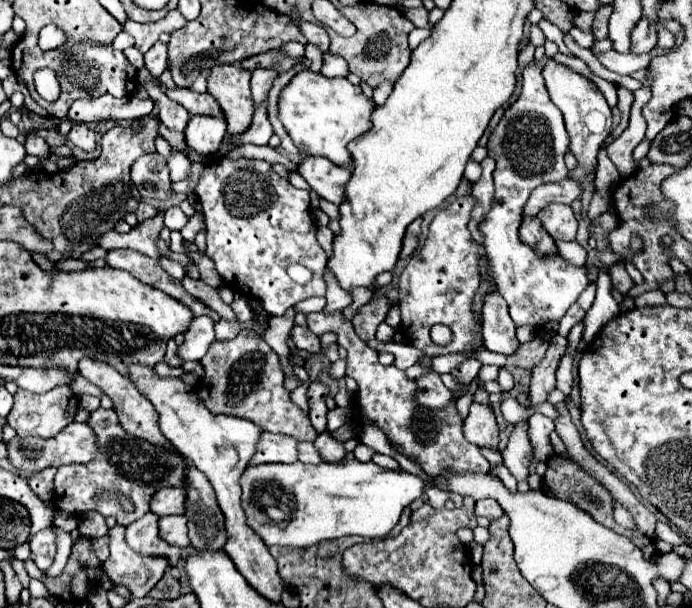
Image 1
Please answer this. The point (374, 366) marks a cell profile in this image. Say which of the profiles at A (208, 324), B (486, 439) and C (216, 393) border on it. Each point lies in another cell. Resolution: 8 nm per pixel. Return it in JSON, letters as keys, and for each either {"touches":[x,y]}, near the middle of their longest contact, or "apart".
{"A":"apart","B":{"touches":[466,437]},"C":"apart"}

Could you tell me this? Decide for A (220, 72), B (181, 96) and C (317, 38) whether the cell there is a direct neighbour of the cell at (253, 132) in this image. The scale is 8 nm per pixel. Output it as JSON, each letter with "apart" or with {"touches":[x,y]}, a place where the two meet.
{"A":{"touches":[249,126]},"B":"apart","C":"apart"}

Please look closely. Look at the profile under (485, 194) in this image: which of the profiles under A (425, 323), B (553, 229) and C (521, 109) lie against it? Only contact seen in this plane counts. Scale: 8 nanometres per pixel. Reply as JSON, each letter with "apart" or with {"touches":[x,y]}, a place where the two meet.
{"A":{"touches":[468,222]},"B":"apart","C":{"touches":[490,201]}}

